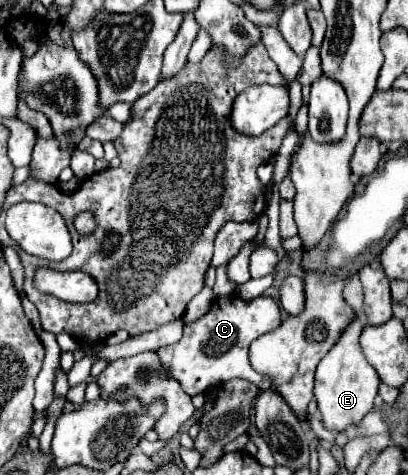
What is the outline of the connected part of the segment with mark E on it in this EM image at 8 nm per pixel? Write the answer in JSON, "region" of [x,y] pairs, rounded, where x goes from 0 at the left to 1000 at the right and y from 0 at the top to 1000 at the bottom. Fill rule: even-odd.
{"region":[[[870,665],[836,699],[811,741],[801,741],[787,754],[772,783],[772,842],[782,851],[792,893],[806,905],[850,905],[860,893],[885,888],[885,880],[914,855],[914,838],[924,834],[924,817],[934,800],[919,775],[885,745],[885,728],[880,728],[885,699],[890,699],[890,678],[880,674],[880,665]]]}

